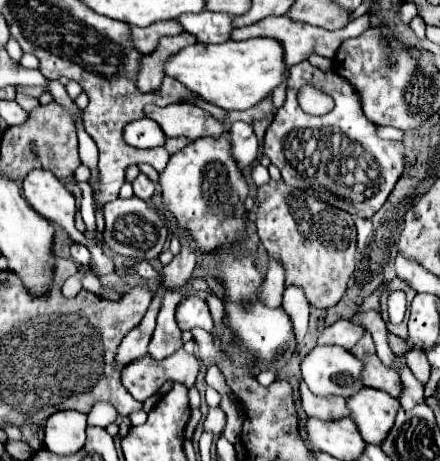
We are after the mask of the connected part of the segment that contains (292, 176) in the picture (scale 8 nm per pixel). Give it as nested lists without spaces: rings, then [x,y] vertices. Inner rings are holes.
[[[309,61],[289,69],[287,101],[267,127],[263,155],[279,167],[287,185],[365,219],[371,219],[383,207],[405,169],[405,145],[377,137],[377,125],[365,117],[359,93],[337,73],[323,73]],[[301,85],[313,85],[331,95],[335,99],[335,109],[321,117],[303,113],[297,103]]]

